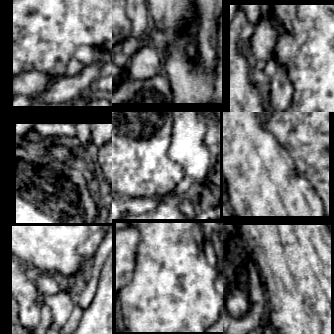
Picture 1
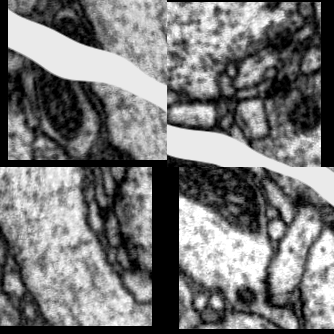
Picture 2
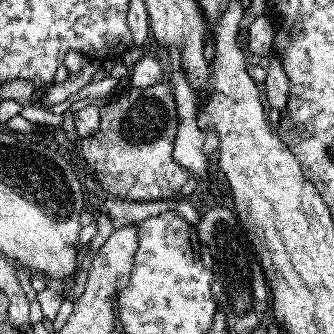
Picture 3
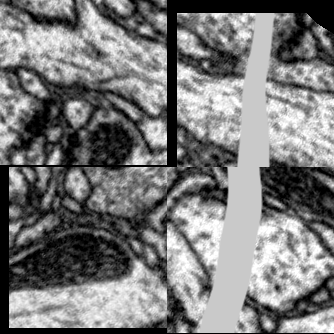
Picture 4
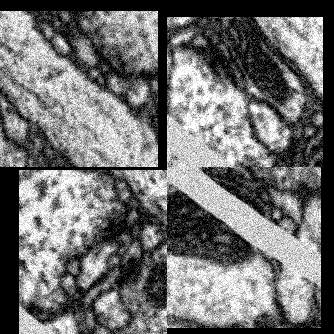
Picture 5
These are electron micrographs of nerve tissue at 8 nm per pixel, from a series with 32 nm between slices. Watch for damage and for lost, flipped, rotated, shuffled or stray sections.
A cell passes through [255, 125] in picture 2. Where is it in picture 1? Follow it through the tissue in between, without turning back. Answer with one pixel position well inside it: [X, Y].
[101, 131]

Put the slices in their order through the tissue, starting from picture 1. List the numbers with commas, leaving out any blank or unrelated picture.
1, 3, 4, 5, 2

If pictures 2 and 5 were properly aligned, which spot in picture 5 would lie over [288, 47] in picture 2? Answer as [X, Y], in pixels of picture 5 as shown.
[123, 232]

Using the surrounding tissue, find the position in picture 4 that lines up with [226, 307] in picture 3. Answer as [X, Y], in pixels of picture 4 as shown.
[325, 223]

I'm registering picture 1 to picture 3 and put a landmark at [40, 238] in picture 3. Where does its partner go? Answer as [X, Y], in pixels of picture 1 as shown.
[51, 240]

